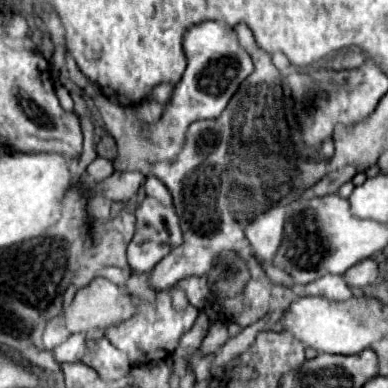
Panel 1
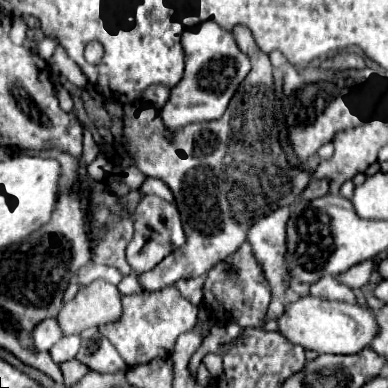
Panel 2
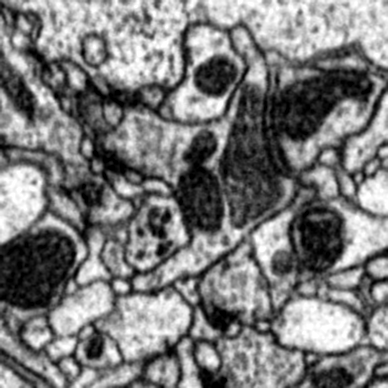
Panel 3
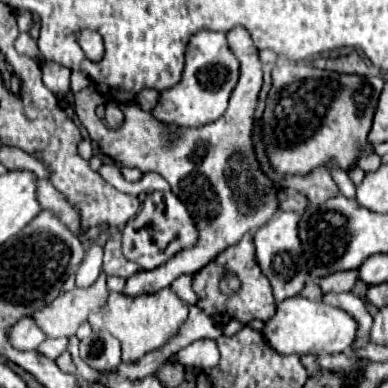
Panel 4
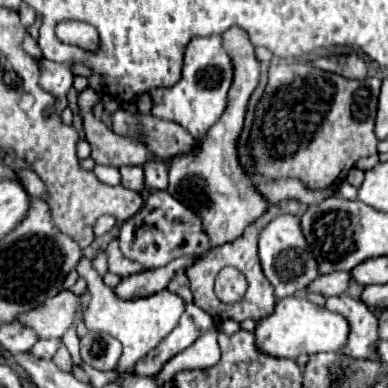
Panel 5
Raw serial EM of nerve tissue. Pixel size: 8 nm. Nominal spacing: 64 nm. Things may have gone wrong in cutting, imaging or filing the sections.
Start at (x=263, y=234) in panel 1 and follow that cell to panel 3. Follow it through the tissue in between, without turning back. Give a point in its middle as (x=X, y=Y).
(x=271, y=239)

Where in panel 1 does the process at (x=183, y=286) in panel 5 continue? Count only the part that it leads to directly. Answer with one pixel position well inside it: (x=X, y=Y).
(x=197, y=287)

